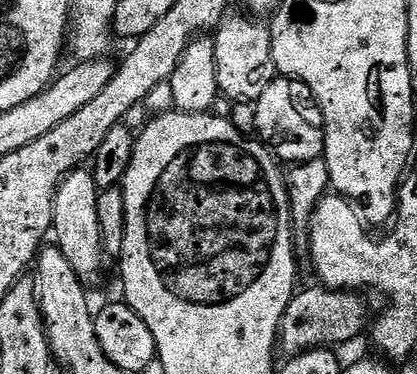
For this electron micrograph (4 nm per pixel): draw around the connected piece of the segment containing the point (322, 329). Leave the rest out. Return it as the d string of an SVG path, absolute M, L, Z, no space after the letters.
M317 286L318 288L306 288L303 290L295 291L294 297L290 300L290 305L286 307L286 313L284 314L284 318L282 319L282 325L278 327L278 338L280 341L280 352L283 357L289 358L291 356L299 356L301 352L310 352L314 348L329 348L331 350L337 349L337 344L350 344L354 339L357 338L358 335L361 334L362 331L367 331L368 328L368 320L366 324L366 304L361 300L359 293L354 290L339 290L337 288L327 288L325 286Z

